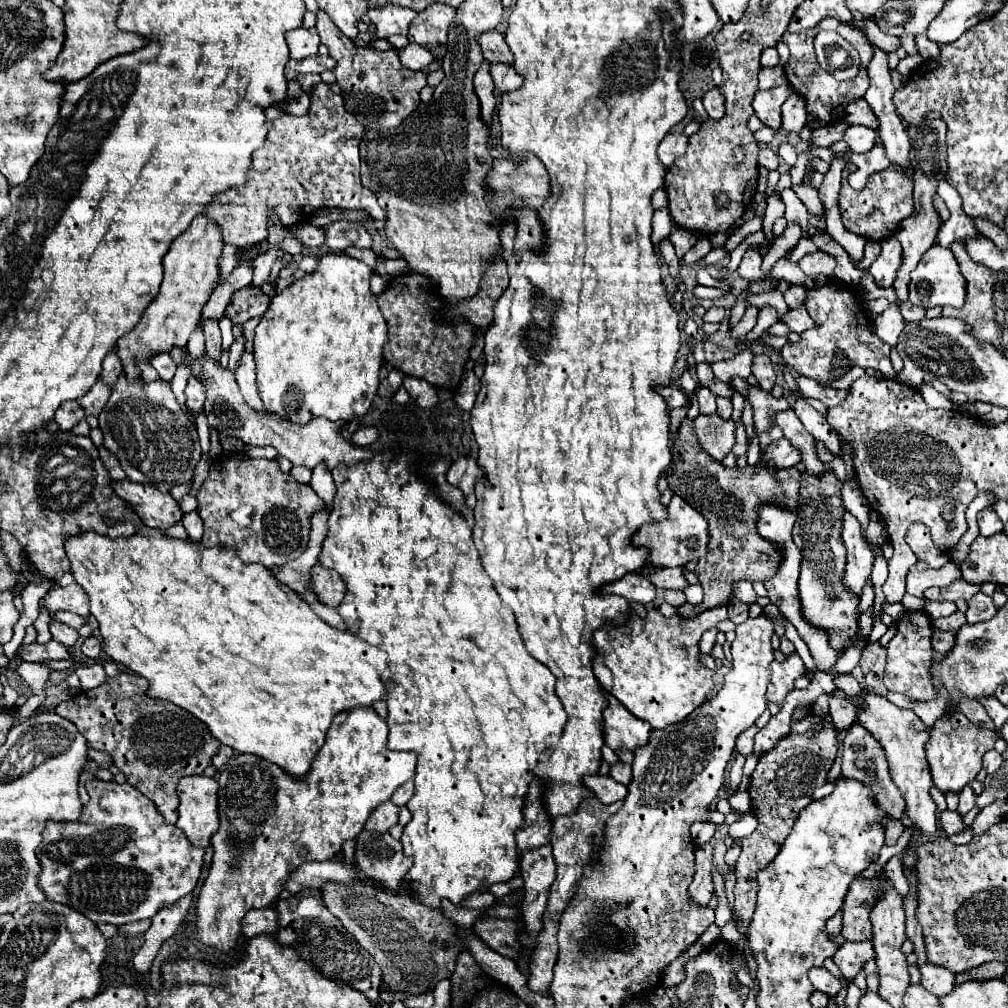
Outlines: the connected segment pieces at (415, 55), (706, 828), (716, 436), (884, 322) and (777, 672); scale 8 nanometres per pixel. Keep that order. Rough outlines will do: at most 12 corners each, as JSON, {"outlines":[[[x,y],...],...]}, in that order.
{"outlines":[[[417,44],[401,48],[401,64],[421,70],[433,62],[433,54]],[[695,822],[691,836],[697,844],[709,842],[715,824]],[[699,414],[695,434],[719,462],[735,444],[733,420]],[[897,304],[879,314],[875,334],[889,346],[897,344],[905,320]],[[799,654],[785,662],[771,662],[767,700],[783,704],[795,688],[795,678],[805,674]]]}

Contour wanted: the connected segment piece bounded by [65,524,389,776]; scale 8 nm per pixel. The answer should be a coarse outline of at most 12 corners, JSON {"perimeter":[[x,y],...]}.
{"perimeter":[[69,536],[103,650],[305,776],[381,652],[235,548]]}

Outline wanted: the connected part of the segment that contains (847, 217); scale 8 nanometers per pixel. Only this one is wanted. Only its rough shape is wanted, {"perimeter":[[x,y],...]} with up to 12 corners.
{"perimeter":[[891,164],[863,190],[843,168],[839,206],[845,228],[891,238],[913,214],[913,182]]}

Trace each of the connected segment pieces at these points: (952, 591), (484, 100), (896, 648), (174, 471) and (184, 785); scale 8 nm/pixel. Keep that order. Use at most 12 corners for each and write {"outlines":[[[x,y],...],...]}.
{"outlines":[[[957,578],[945,588],[929,588],[925,600],[971,600],[982,583]],[[489,62],[477,70],[473,86],[481,120],[491,126],[497,98]],[[907,610],[887,646],[885,686],[935,698],[931,620]],[[165,380],[113,386],[99,428],[129,480],[171,492],[201,460],[197,430],[161,424]],[[181,778],[177,826],[197,848],[217,832],[217,788]]]}

